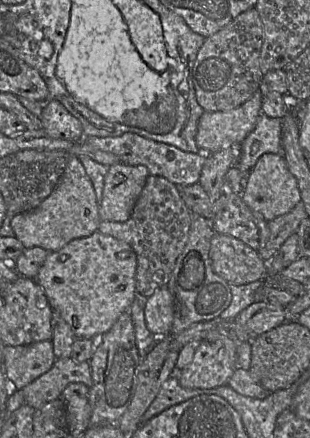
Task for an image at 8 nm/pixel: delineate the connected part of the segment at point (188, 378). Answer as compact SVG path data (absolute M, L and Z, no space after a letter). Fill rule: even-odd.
M202 340L190 364L178 371L178 379L180 385L184 388L208 391L228 384L236 368L237 349L226 349L222 345Z

